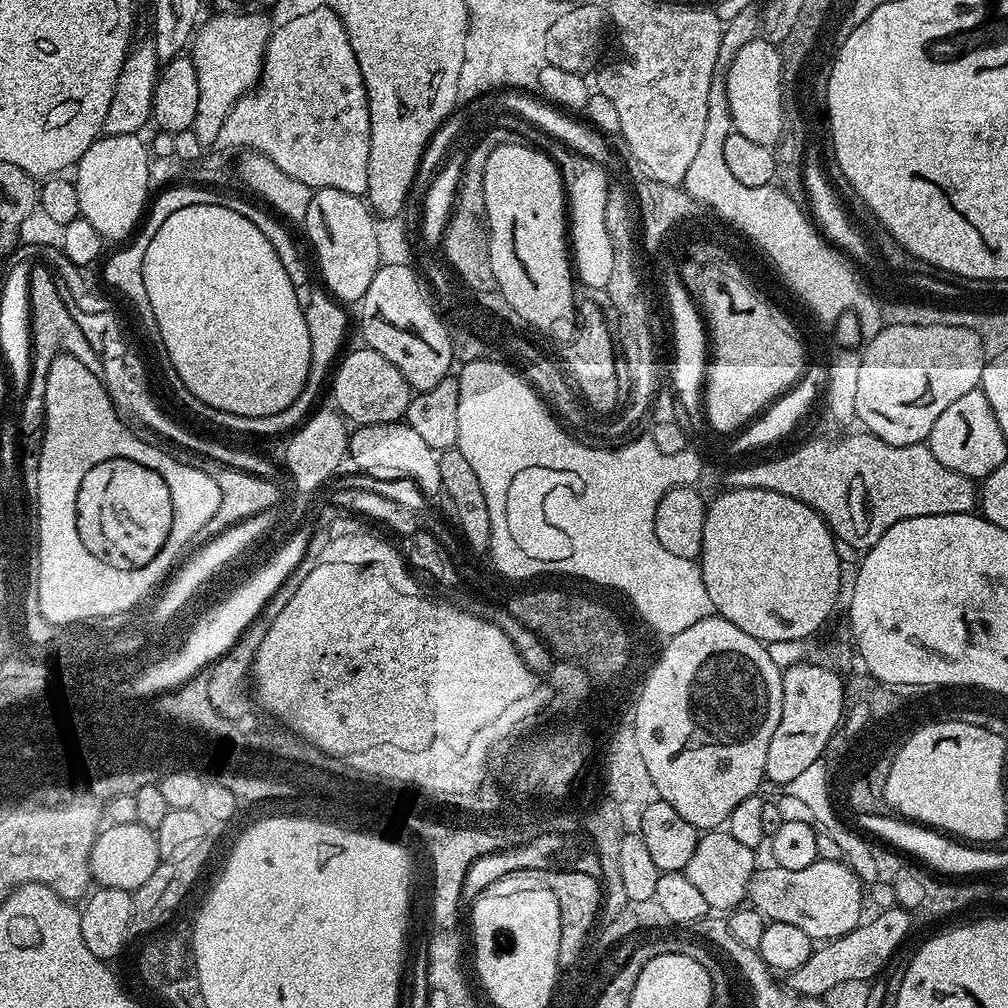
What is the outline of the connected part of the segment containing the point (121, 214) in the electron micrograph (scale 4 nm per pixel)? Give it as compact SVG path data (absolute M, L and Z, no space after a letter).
M118 134L117 136L101 135L90 146L90 150L86 150L86 154L82 154L82 158L74 165L74 183L78 190L78 206L80 207L80 215L86 221L90 222L90 226L94 226L94 230L98 230L98 234L103 236L105 241L120 240L116 242L124 242L129 239L137 231L138 225L141 223L142 217L146 212L146 205L149 203L148 196L148 160L150 161L150 148L147 143L140 141L139 135Z

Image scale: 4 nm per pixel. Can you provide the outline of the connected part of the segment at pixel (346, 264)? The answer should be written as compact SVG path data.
M317 188L310 198L310 206L306 206L302 227L316 251L319 279L341 305L359 302L380 268L376 223L371 207L361 197L342 190Z

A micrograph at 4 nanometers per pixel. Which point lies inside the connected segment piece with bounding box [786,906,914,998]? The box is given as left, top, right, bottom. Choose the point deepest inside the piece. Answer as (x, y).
(860, 955)

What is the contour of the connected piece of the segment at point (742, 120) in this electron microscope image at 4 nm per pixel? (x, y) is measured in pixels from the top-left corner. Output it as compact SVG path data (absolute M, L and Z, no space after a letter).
M756 39L746 42L746 46L742 46L730 62L724 81L733 129L750 138L750 142L774 145L782 130L783 114L786 111L786 90L782 86L780 59L776 57L776 52L772 52L768 44Z

